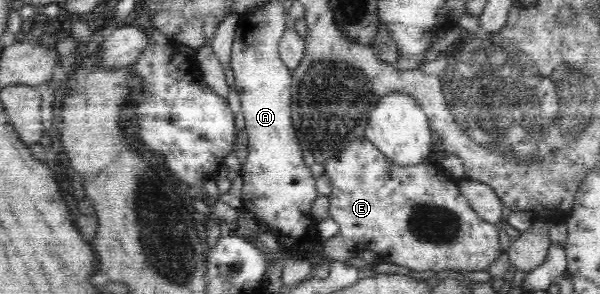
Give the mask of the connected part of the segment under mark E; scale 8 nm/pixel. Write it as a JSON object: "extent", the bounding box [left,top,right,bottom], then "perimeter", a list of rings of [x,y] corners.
{"extent":[325,138,500,272],"perimeter":[[[356,138],[341,147],[334,158],[328,158],[325,174],[330,177],[332,191],[329,217],[339,224],[339,233],[358,244],[361,251],[372,250],[379,259],[416,272],[424,270],[453,270],[482,272],[500,258],[500,241],[497,225],[482,220],[470,206],[458,186],[450,182],[440,163],[426,160],[416,166],[398,166],[390,162],[366,138]]]}

